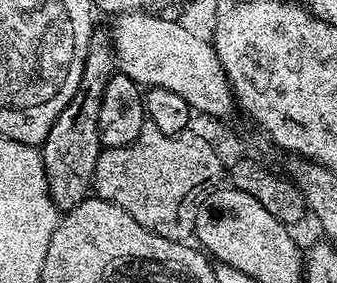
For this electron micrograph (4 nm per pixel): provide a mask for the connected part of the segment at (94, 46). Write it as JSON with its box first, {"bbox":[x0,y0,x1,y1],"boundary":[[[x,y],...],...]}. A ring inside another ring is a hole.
{"bbox":[40,29,115,212],"boundary":[[[95,29],[90,35],[90,47],[84,60],[84,72],[80,76],[80,84],[72,100],[64,104],[64,112],[56,116],[56,124],[52,124],[48,136],[40,147],[50,199],[59,211],[65,212],[76,208],[85,198],[91,197],[98,156],[104,149],[98,135],[100,104],[104,88],[115,72],[114,39],[107,31],[105,34],[104,31]]]}

